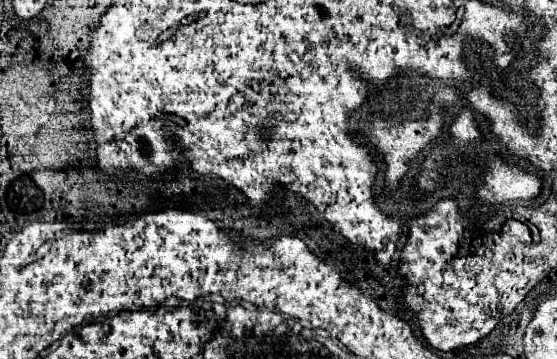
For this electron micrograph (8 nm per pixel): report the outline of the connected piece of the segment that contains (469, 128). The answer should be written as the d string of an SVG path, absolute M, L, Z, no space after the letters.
M462 108L458 112L458 118L450 126L450 136L456 138L456 140L476 140L476 138L480 138L480 132L476 128L476 120L474 120L470 108Z

